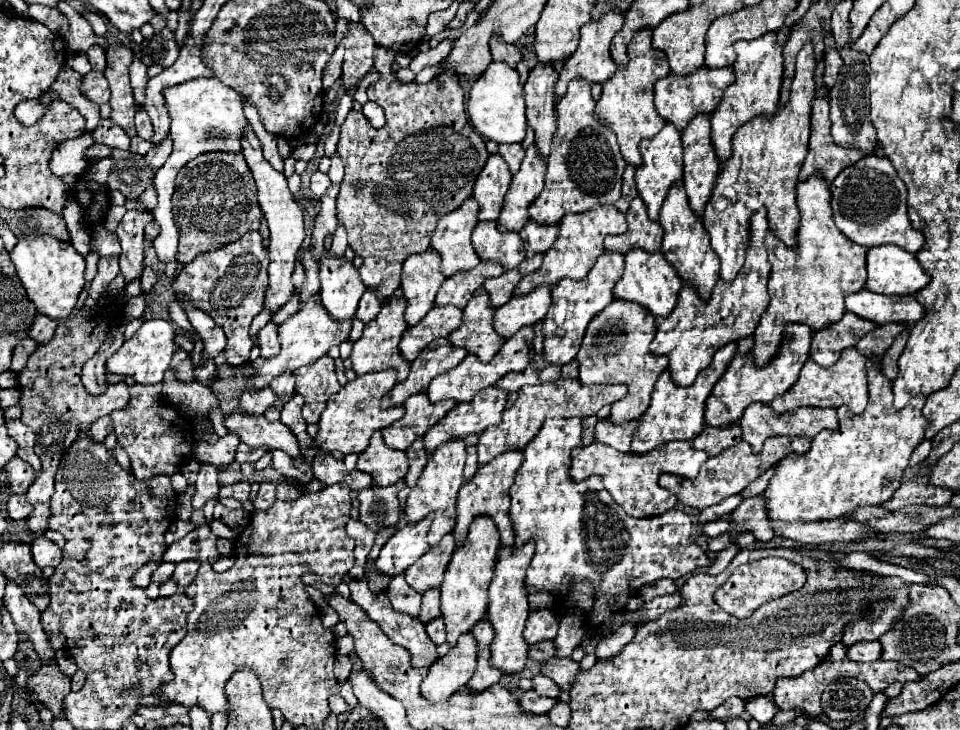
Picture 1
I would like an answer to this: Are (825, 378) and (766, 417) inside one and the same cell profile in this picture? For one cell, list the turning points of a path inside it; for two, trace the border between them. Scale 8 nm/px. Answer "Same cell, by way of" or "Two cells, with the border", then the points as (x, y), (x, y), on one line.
Two cells, with the border (769, 404), (769, 407), (775, 413), (780, 414), (799, 410), (803, 407), (837, 410)

